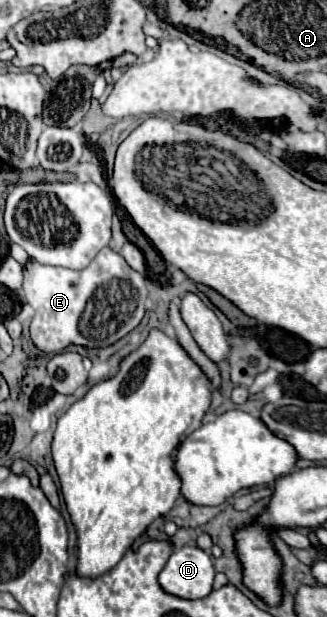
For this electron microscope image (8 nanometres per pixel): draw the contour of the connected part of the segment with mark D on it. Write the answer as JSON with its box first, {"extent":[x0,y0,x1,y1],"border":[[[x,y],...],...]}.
{"extent":[158,545,214,599],"border":[[[184,545],[176,549],[162,573],[158,575],[160,587],[180,599],[202,599],[212,591],[214,565],[210,555],[206,555],[196,545]]]}

